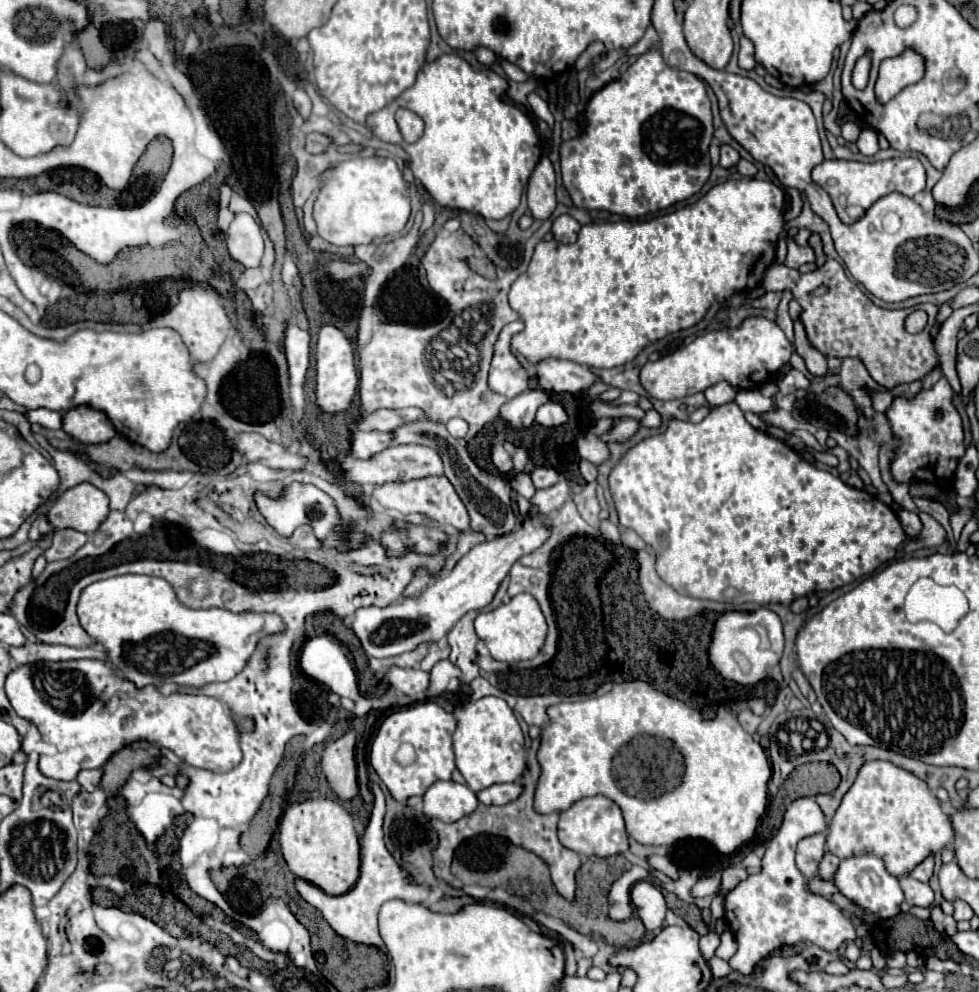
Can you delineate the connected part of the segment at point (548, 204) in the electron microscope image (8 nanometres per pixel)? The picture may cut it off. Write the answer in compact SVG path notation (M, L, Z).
M543 156L529 178L527 202L533 218L547 220L557 206L555 200L555 172L547 156Z

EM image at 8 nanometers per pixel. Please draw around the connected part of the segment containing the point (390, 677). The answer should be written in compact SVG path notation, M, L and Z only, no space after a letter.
M389 666L383 678L393 688L409 694L409 696L421 696L425 688L429 686L429 674L423 670L411 670L401 666Z

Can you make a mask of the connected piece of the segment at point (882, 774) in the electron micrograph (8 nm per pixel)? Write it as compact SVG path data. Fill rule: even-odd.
M883 760L861 766L827 832L827 850L831 854L841 860L855 854L875 854L883 858L893 876L909 874L919 862L951 842L953 828L949 816L943 814L941 802L929 786L911 772Z

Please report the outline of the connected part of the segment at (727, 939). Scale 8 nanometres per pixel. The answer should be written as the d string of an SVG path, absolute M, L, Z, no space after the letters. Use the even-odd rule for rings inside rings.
M725 930L721 934L721 946L717 948L717 956L723 958L723 960L729 960L735 952L737 952L737 940L729 930Z

